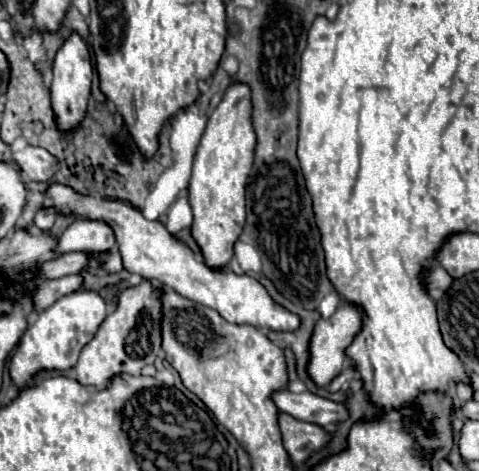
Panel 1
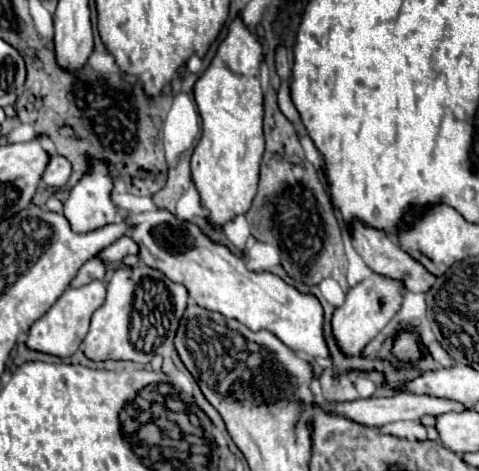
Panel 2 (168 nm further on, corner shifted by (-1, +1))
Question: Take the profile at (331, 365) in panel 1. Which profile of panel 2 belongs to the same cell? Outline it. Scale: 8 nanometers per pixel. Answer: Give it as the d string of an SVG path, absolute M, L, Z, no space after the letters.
M377 273L369 275L367 279L363 279L355 287L351 287L345 303L335 309L333 319L331 319L333 335L335 335L341 351L347 355L359 355L363 351L363 347L373 337L377 337L379 331L397 315L397 311L401 309L401 303L403 303L403 291L405 291L403 281L395 281L391 277L383 277Z

